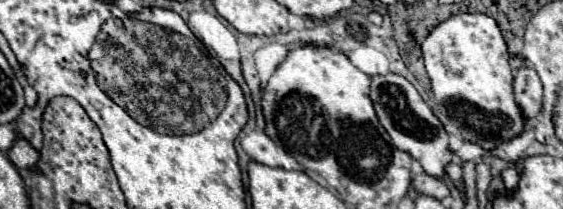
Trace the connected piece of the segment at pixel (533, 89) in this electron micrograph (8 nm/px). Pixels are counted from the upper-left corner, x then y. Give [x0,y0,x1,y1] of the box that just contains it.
[514,67,542,121]

